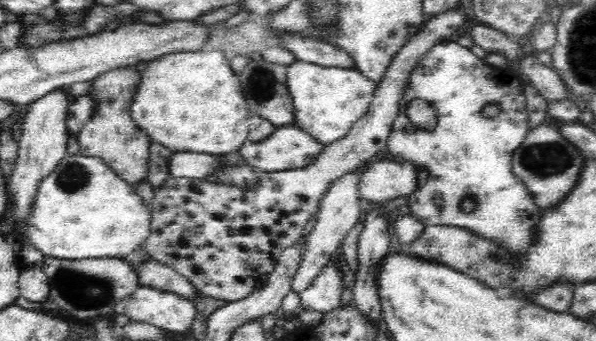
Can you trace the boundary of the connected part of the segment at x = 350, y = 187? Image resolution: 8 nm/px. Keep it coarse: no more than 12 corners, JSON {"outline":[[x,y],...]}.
{"outline":[[369,164],[333,181],[291,283],[299,295],[335,259],[362,213]]}

